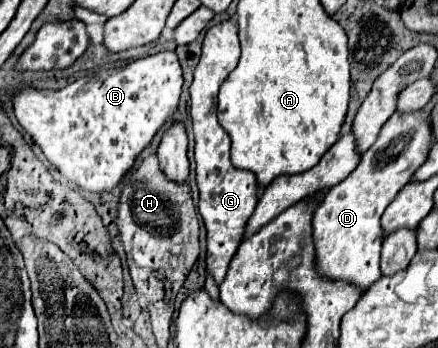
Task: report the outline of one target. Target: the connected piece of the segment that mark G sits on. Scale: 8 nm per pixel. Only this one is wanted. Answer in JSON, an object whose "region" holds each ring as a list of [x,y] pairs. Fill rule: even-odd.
{"region":[[[223,21],[211,27],[203,41],[203,55],[195,67],[195,77],[191,83],[191,117],[193,117],[193,133],[195,133],[195,179],[199,187],[199,213],[203,217],[207,229],[207,271],[213,273],[215,281],[221,283],[229,261],[233,259],[235,251],[239,249],[247,219],[251,217],[257,205],[259,187],[255,183],[255,175],[251,171],[235,169],[229,159],[231,139],[223,131],[217,121],[215,105],[217,105],[217,91],[227,75],[237,67],[239,61],[239,37],[237,25],[233,21]]]}

